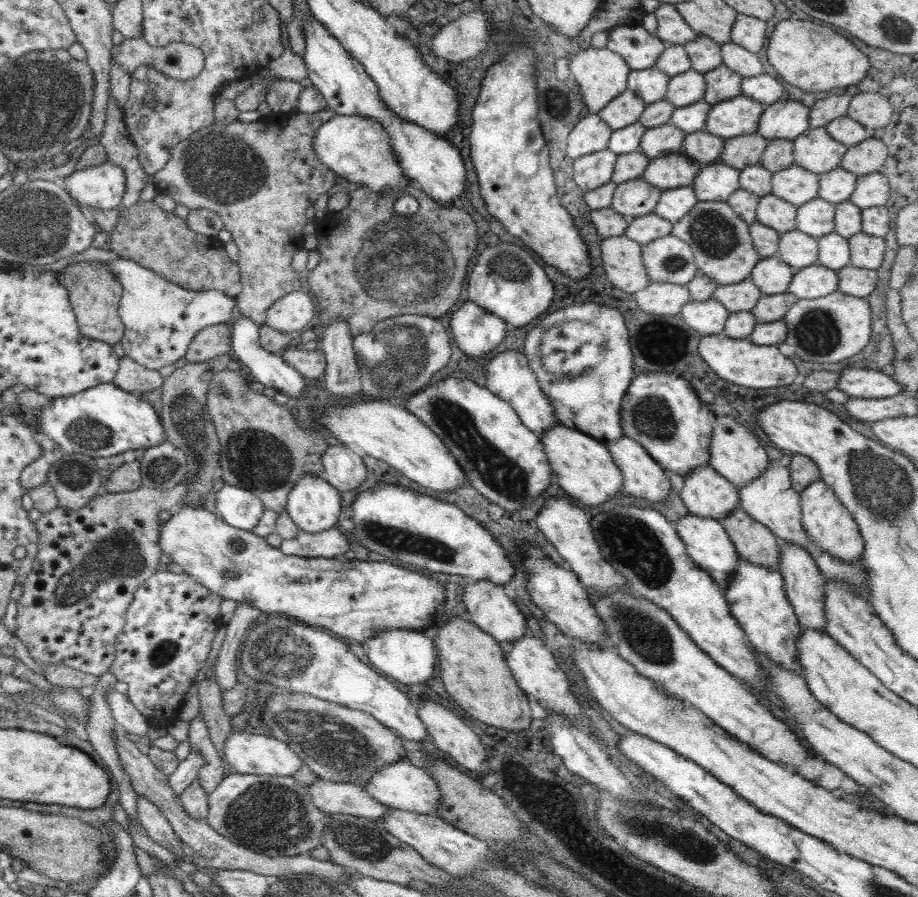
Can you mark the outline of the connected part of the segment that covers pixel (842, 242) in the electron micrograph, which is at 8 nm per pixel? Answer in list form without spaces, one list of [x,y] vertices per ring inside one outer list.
[[[836,231],[825,234],[817,239],[817,262],[833,271],[839,271],[850,265],[849,242]]]

